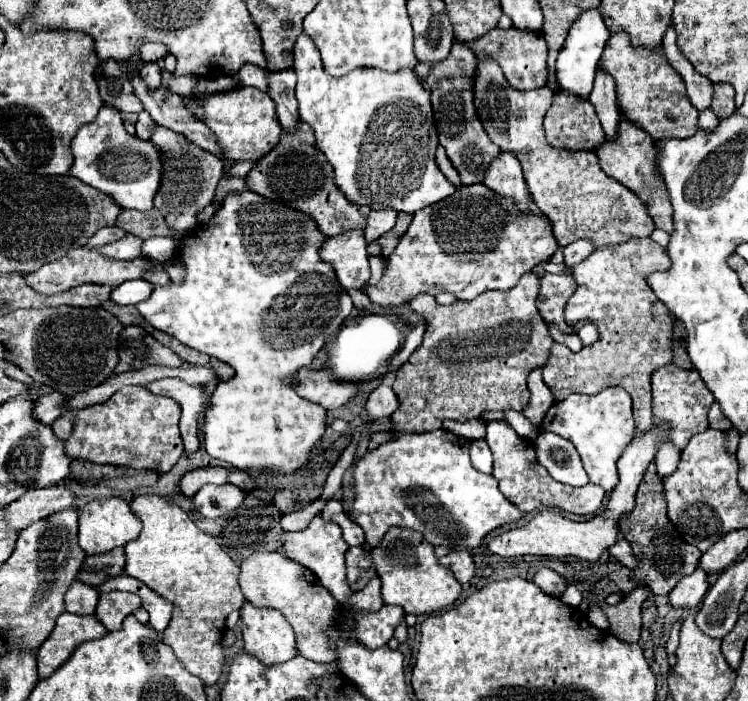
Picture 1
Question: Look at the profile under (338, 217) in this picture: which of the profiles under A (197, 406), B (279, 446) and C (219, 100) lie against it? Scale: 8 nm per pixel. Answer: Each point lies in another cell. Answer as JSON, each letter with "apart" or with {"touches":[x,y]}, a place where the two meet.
{"A":"apart","B":{"touches":[292,207]},"C":{"touches":[273,147]}}

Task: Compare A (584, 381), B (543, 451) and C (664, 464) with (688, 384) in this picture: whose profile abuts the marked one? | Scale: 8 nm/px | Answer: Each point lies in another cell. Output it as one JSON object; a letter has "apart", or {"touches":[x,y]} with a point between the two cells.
{"A":{"touches":[650,389]},"B":"apart","C":{"touches":[674,444]}}

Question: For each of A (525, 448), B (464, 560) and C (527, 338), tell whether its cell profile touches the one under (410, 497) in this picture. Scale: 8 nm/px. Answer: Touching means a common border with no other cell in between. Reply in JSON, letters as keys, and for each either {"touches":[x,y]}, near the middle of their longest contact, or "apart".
{"A":{"touches":[506,495]},"B":{"touches":[460,550]},"C":{"touches":[419,432]}}

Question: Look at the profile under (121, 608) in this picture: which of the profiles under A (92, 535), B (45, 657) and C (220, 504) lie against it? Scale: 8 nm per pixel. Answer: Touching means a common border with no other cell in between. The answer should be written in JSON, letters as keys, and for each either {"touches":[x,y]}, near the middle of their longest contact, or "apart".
{"A":"apart","B":{"touches":[100,623]},"C":"apart"}

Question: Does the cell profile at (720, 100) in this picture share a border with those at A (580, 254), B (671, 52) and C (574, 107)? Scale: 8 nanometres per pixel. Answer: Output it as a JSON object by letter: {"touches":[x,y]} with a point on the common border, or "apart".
{"A":"apart","B":{"touches":[712,96]},"C":"apart"}

